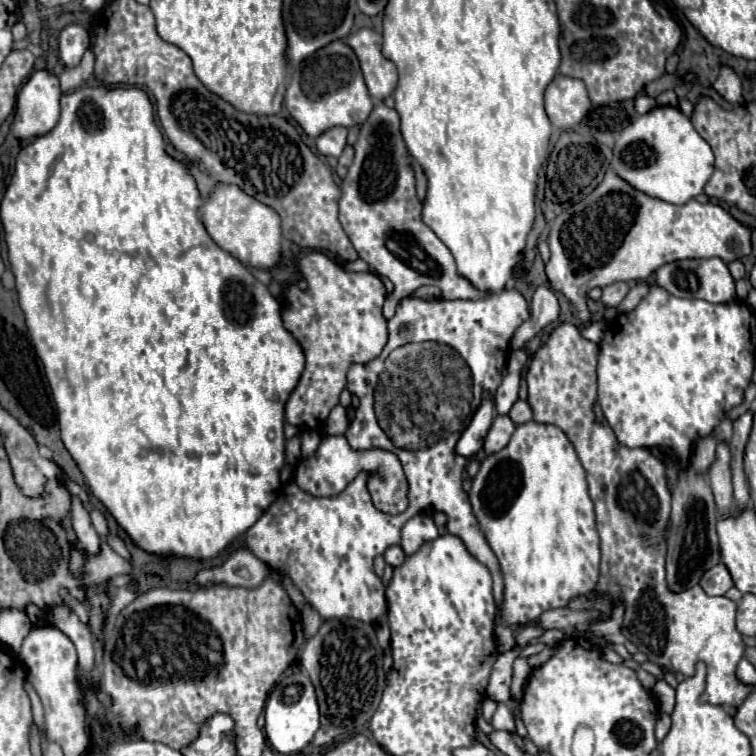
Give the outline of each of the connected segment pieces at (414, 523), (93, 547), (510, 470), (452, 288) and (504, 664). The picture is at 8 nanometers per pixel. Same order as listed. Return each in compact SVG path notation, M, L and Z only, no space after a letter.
M416 515L412 517L404 529L402 529L402 549L406 555L412 555L424 545L426 541L432 541L438 537L438 527L434 525L430 515Z
M72 495L72 527L74 527L74 533L76 533L78 541L80 541L80 545L86 549L86 553L88 555L98 553L100 537L92 527L88 509L80 501L80 497L76 497L76 495Z
M536 421L518 425L510 443L480 463L480 471L472 481L470 503L502 567L504 603L500 607L500 621L504 625L518 631L522 625L536 621L542 611L566 607L572 597L586 595L596 587L600 537L594 523L594 505L588 495L586 471L570 439L556 425Z
M378 103L372 115L360 125L358 139L354 143L354 161L348 175L342 181L340 199L340 223L358 251L378 275L388 277L394 283L392 295L384 303L384 317L394 315L396 303L410 297L422 285L440 287L444 299L486 299L490 291L476 291L468 279L456 275L456 263L448 247L438 235L420 219L422 203L416 197L416 179L412 169L412 157L400 135L400 117L396 109Z
M514 647L510 651L502 651L492 665L492 675L488 681L488 699L496 703L508 703L510 701L510 683L512 683L512 663L523 649Z

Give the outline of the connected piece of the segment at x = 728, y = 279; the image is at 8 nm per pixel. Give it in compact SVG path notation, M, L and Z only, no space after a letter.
M684 259L676 263L666 263L656 271L656 285L664 287L676 297L690 297L690 299L706 299L710 303L732 303L736 301L734 279L722 259Z

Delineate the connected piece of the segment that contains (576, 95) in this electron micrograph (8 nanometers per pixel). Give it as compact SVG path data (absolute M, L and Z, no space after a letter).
M556 75L544 93L546 113L552 125L560 129L572 129L588 115L591 101L580 79Z

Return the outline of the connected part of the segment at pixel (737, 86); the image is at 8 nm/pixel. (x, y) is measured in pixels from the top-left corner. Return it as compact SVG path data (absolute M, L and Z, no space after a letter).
M722 65L720 67L720 73L718 73L718 79L714 81L714 89L730 103L742 103L742 81L740 81L740 75L732 69L732 67L726 67Z

